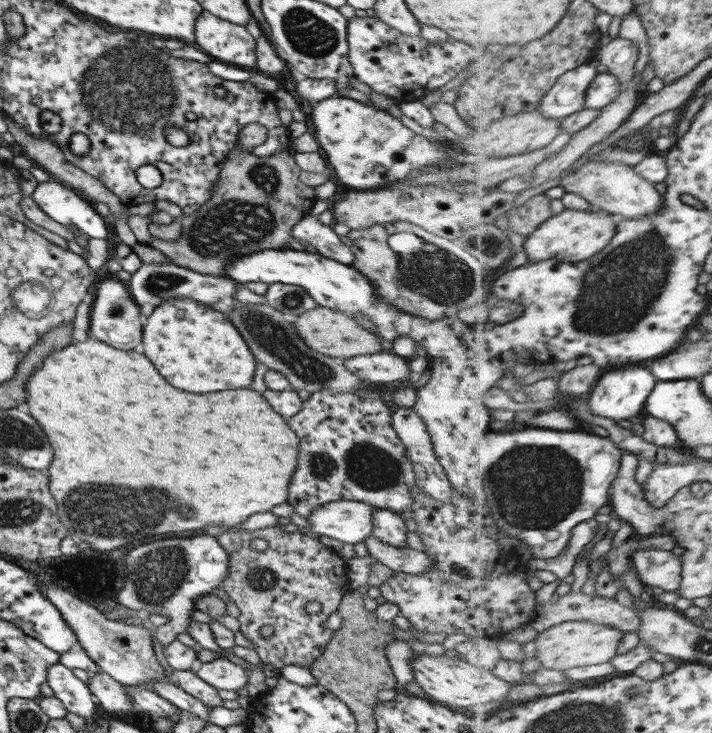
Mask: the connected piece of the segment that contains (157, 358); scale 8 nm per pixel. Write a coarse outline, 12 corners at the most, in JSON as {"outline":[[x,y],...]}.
{"outline":[[210,306],[145,312],[144,354],[186,392],[248,388],[254,355]]}

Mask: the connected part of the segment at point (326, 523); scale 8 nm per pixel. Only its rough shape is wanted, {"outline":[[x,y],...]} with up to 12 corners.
{"outline":[[334,501],[306,520],[350,546],[371,535],[374,506]]}

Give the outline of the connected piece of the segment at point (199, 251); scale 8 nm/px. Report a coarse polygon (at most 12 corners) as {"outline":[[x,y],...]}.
{"outline":[[246,124],[210,200],[149,245],[174,265],[224,275],[285,248],[315,190],[292,147],[264,157]]}

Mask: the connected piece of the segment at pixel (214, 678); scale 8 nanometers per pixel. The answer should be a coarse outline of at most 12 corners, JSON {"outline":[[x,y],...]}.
{"outline":[[224,657],[197,675],[217,690],[240,690],[246,670]]}

